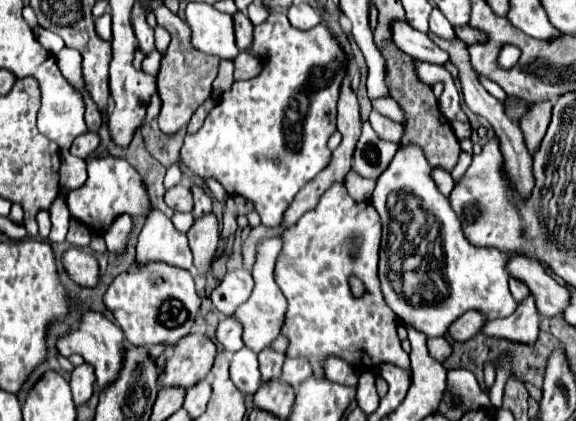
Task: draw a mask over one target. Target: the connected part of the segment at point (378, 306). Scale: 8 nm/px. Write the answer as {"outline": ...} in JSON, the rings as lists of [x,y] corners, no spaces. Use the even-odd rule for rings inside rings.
{"outline":[[[334,184],[324,198],[320,198],[318,206],[310,212],[306,212],[294,226],[286,230],[286,244],[276,260],[274,278],[280,286],[282,294],[288,300],[288,312],[286,322],[282,328],[282,334],[290,340],[286,356],[298,358],[304,356],[310,360],[314,368],[314,376],[322,374],[322,360],[330,354],[336,354],[344,360],[348,360],[354,368],[376,368],[382,362],[392,362],[402,368],[410,368],[408,354],[400,346],[400,338],[396,334],[398,316],[392,314],[392,310],[386,306],[378,282],[378,248],[380,248],[380,218],[378,212],[370,202],[356,202],[348,196],[344,184]],[[348,276],[360,276],[366,294],[362,298],[354,298],[348,286]]]}

